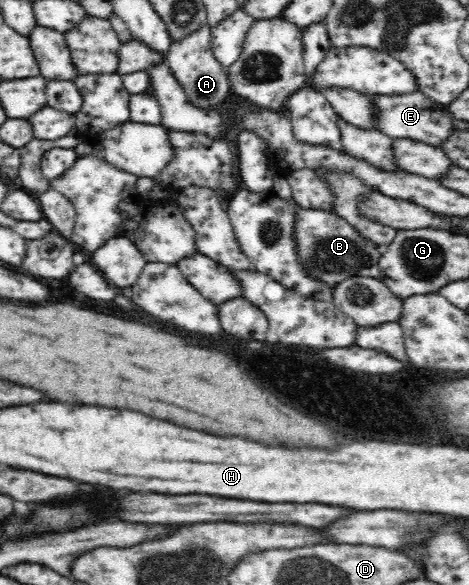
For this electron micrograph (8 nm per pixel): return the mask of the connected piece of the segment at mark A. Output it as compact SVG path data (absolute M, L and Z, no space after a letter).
M201 25L194 33L173 41L165 57L165 65L172 70L174 78L182 85L188 100L200 108L214 108L232 94L231 82L220 62L214 58L210 43L211 27Z

